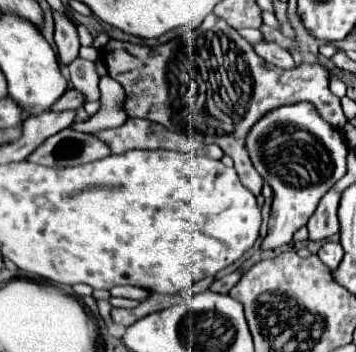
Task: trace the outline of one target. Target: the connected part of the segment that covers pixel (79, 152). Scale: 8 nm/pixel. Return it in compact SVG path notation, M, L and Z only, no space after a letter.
M71 127L55 133L43 145L39 145L27 159L47 167L73 167L97 161L111 155L107 143L91 133L81 133Z

